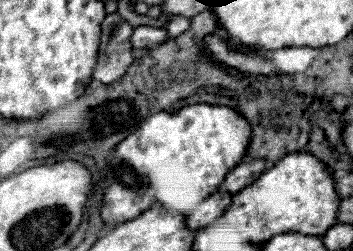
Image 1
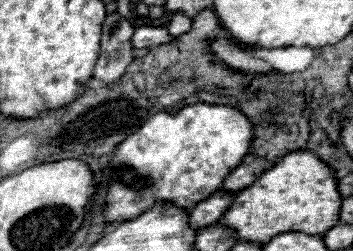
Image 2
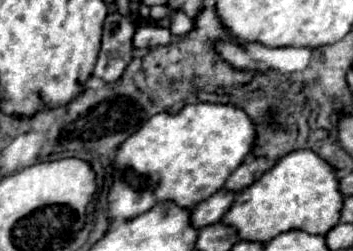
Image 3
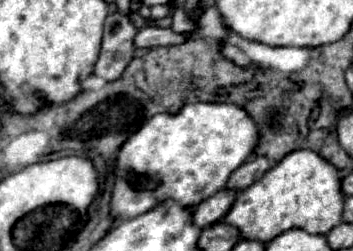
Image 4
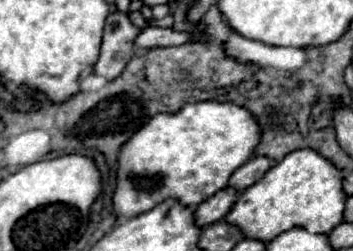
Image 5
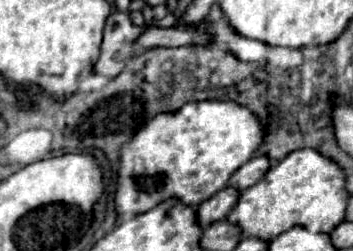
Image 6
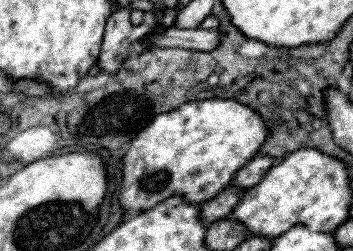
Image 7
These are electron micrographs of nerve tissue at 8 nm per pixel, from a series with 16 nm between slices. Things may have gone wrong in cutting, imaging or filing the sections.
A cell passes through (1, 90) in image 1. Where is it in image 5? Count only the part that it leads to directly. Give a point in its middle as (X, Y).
(42, 35)

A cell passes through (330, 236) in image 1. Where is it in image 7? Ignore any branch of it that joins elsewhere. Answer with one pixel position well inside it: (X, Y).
(351, 233)

